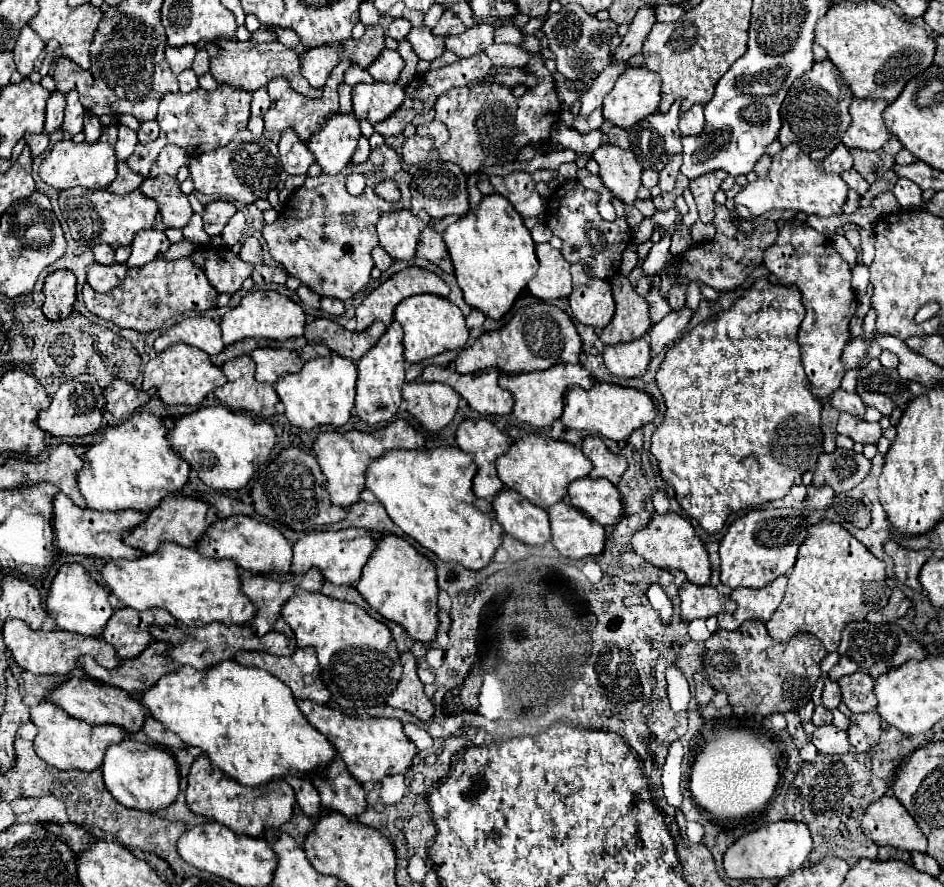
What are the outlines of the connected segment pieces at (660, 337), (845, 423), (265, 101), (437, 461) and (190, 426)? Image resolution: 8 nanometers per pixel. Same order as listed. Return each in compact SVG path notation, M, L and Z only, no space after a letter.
M683 307L679 311L671 311L665 315L657 325L651 327L649 337L651 337L651 355L659 355L669 343L679 339L683 329L689 325L693 317L693 311L689 307Z
M843 413L841 419L839 419L839 425L837 425L837 431L851 437L855 443L877 443L879 437L881 437L881 427L879 423L865 423L861 419L855 419L851 417L849 413Z
M259 89L257 93L253 93L251 113L253 113L253 115L265 115L267 109L269 109L269 95L267 95L267 89Z
M459 447L389 451L371 463L367 489L383 503L391 521L441 561L455 561L469 571L485 569L503 541L493 507L473 495L477 465Z
M215 405L201 407L191 415L177 419L175 429L169 433L169 443L185 461L189 461L189 465L197 471L199 479L205 485L223 491L237 491L243 489L251 481L259 465L263 465L271 457L277 435L271 423L261 417Z

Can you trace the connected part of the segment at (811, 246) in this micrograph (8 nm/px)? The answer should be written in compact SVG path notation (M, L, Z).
M787 221L779 229L775 243L763 253L763 265L779 279L781 285L797 285L803 295L803 305L807 309L799 329L803 367L811 383L811 393L821 403L827 403L841 387L841 379L845 375L841 353L851 341L849 321L857 311L857 297L851 285L851 267L841 259L825 235L817 233L807 223L795 221Z

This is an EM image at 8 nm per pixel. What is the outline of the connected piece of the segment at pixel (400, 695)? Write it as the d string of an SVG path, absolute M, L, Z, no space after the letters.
M411 653L401 655L401 665L403 665L403 677L393 691L393 695L387 697L387 703L395 709L409 711L415 715L419 721L431 721L433 719L433 703L431 699L423 693L423 683L417 677L417 661Z

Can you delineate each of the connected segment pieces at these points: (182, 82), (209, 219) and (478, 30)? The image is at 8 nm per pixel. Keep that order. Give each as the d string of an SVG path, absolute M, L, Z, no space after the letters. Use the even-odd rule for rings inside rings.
M191 69L185 71L185 73L181 73L181 75L177 77L177 81L179 81L179 91L181 91L181 93L189 93L189 91L195 91L195 89L199 87L197 75L195 75Z
M213 201L205 207L203 211L203 223L205 223L205 233L215 237L221 235L223 227L227 225L227 221L235 215L235 205L229 201Z
M475 25L461 33L461 37L447 37L445 47L461 59L473 57L493 43L493 31L495 31L493 25Z

